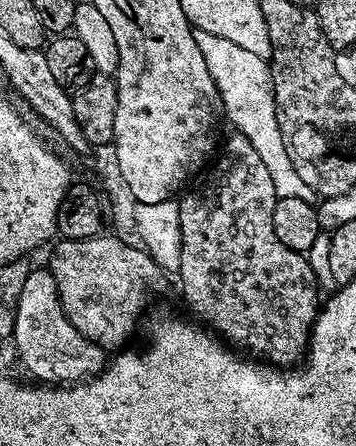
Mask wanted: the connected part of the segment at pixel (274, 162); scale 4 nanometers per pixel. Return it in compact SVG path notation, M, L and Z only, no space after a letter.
M196 29L195 34L198 51L202 51L202 59L206 59L206 67L220 92L223 112L240 128L237 129L239 136L250 139L254 151L262 155L262 163L266 163L270 179L274 179L277 198L293 197L315 202L318 195L309 185L302 183L302 175L298 175L298 171L292 166L286 143L282 139L282 131L278 127L276 97L272 93L272 71L269 62L262 57L254 61L248 55L242 57L236 51L230 51L230 39L212 35L210 31Z

